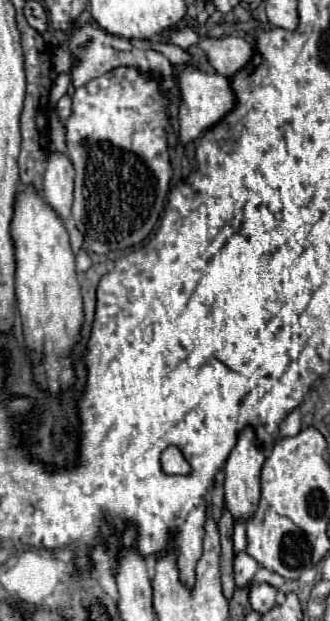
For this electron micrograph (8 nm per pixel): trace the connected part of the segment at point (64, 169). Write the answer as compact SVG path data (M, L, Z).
M50 153L44 173L44 199L58 211L60 217L70 215L74 189L74 167L66 153Z

